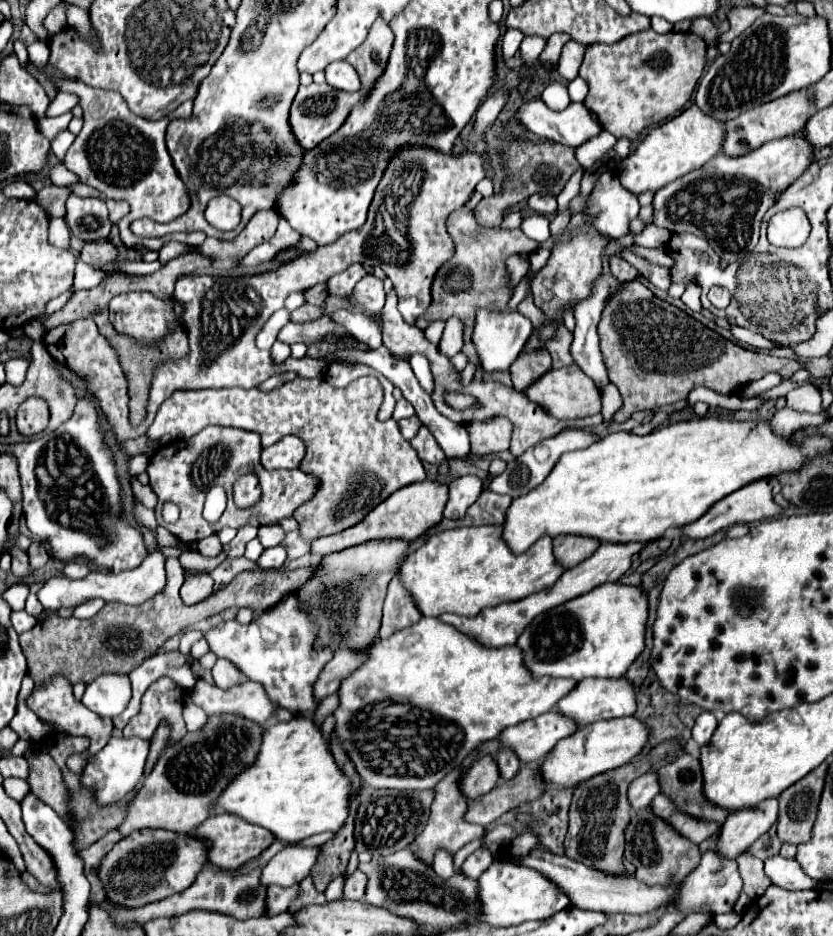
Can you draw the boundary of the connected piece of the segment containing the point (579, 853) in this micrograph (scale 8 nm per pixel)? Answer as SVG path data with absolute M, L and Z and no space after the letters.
M664 741L660 745L656 745L648 757L642 757L634 763L622 765L618 769L606 771L602 775L596 775L588 781L582 781L576 785L574 789L574 799L570 805L570 827L568 827L568 835L566 835L566 857L580 861L584 865L594 867L596 871L604 871L608 875L614 877L622 877L628 875L624 865L622 865L622 855L624 855L624 843L626 843L626 827L630 823L630 811L632 807L628 805L628 785L648 773L652 769L654 761L662 761L666 757L678 755L682 751L682 747L676 741Z

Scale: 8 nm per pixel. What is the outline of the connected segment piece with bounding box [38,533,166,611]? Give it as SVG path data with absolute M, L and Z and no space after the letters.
M144 533L146 545L150 547L150 555L142 561L140 567L136 569L126 569L126 571L90 571L86 577L82 579L66 579L66 577L50 577L42 589L38 591L38 599L42 603L44 609L60 609L60 607L78 607L82 603L86 603L88 599L94 597L102 597L106 601L120 601L120 603L128 603L128 605L138 605L144 603L146 599L154 597L166 583L166 573L164 573L164 555L156 551L156 541L150 533Z

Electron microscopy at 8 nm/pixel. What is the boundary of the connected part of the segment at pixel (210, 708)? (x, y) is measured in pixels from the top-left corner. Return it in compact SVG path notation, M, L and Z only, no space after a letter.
M198 681L190 691L190 701L202 707L208 715L232 713L256 721L262 727L280 709L280 705L268 697L262 683L256 681L244 681L242 685L234 685L230 689Z

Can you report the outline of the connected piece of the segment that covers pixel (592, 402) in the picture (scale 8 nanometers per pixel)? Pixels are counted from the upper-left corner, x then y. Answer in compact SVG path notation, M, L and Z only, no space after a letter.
M574 365L548 371L542 379L538 379L538 383L534 383L534 387L530 387L530 391L526 391L526 397L556 419L578 419L602 411L602 395L596 383Z

